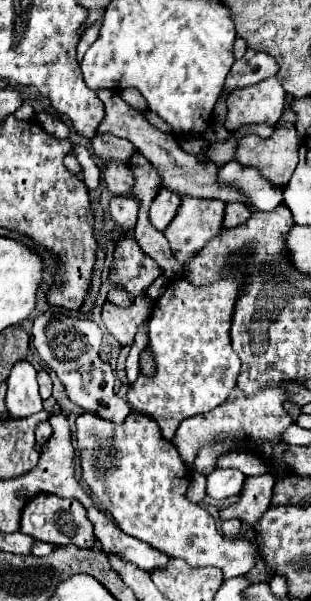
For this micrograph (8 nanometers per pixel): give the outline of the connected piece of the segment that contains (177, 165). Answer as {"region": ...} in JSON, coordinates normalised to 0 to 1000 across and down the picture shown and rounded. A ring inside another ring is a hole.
{"region":[[[325,150],[325,166],[338,173],[338,196],[318,206],[312,220],[325,220],[325,223],[350,220],[363,226],[389,226],[389,230],[408,230],[415,236],[428,236],[428,243],[441,243],[460,253],[460,260],[473,260],[473,266],[498,276],[505,290],[518,293],[511,313],[537,313],[576,326],[601,323],[621,329],[704,329],[717,336],[788,336],[781,326],[768,326],[768,319],[756,313],[698,306],[698,296],[691,296],[698,276],[678,266],[588,253],[588,246],[569,240],[556,223],[492,213],[460,196],[460,190],[447,183],[421,180],[415,173],[402,173],[370,150]]]}

